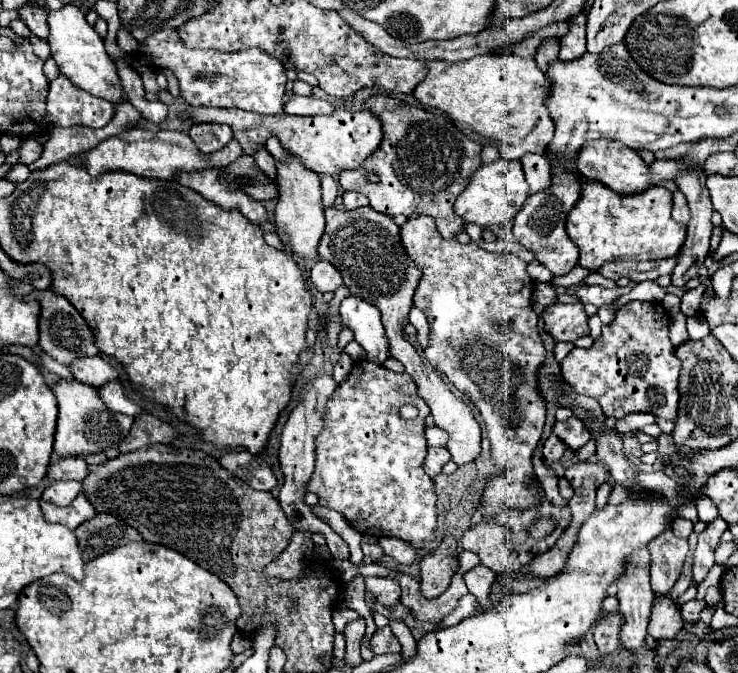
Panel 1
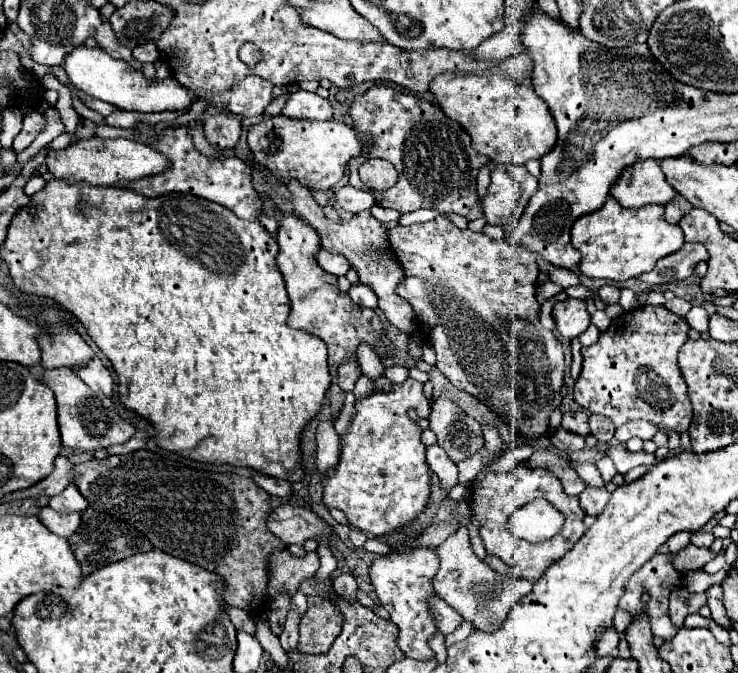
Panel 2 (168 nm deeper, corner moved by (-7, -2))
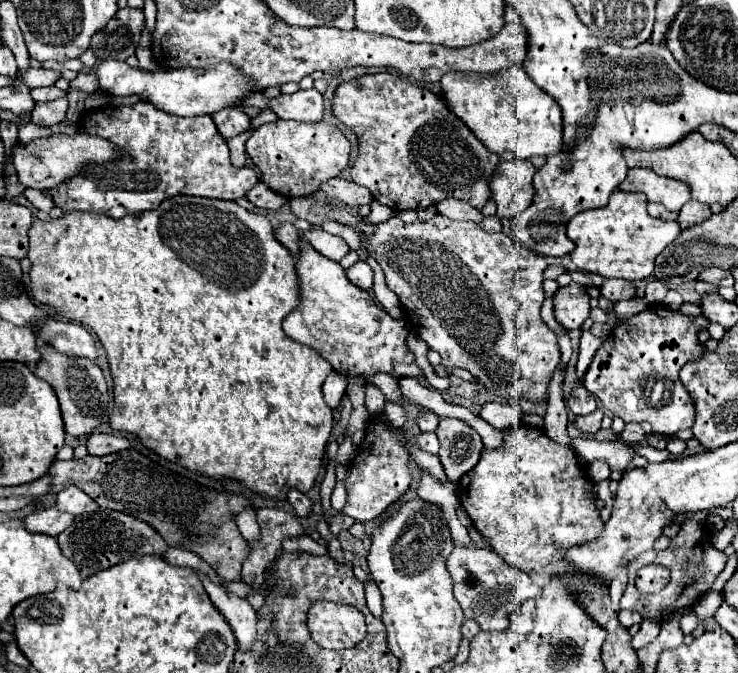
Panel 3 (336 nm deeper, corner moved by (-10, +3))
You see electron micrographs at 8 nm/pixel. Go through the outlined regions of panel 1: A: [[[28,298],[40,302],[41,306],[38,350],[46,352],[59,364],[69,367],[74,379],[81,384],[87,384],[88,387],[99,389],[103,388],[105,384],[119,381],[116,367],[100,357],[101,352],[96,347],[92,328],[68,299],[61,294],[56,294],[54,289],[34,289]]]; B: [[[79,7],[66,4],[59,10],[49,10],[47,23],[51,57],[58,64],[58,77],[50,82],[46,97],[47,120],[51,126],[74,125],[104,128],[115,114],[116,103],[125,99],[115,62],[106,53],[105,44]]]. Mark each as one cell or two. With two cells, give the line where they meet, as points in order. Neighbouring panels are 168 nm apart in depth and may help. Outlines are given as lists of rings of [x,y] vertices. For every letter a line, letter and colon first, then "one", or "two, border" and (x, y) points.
A: two, border (99, 356), (84, 356), (76, 359), (68, 366)
B: two, border (60, 73), (63, 73), (75, 85), (85, 91), (115, 103)

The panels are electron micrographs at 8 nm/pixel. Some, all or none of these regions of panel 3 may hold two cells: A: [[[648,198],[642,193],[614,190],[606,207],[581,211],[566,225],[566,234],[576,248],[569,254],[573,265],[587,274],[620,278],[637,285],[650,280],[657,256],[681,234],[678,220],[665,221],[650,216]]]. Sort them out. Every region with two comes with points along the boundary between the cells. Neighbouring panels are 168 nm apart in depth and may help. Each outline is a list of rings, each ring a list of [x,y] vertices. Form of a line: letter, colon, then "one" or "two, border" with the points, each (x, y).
A: one

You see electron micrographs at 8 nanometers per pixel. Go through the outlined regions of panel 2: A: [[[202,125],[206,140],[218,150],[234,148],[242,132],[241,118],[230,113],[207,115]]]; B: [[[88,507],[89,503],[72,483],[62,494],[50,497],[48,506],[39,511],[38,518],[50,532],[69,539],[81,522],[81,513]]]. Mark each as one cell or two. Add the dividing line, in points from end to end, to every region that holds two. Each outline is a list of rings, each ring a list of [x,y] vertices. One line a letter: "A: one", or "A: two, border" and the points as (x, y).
A: one
B: two, border (48, 506), (58, 511), (78, 511), (80, 513)

